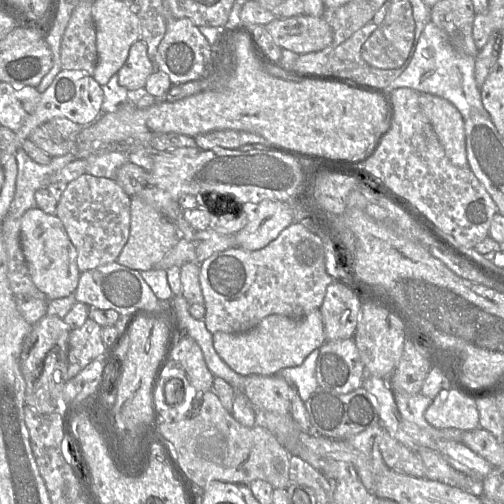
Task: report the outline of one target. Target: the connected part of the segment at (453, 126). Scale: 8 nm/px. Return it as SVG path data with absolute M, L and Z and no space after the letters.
M420 93L419 103L450 162L468 167L464 119L458 109L448 100L428 93Z

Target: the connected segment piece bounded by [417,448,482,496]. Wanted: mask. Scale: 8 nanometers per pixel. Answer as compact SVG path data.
M421 448L417 453L425 466L426 479L482 496L482 481L474 481L470 476L453 468L439 452L429 448Z

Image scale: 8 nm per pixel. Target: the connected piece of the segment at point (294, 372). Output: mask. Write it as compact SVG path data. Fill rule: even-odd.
M316 349L305 358L300 366L285 368L277 374L297 390L303 402L307 401L318 387L315 377L315 366L318 355L319 349Z

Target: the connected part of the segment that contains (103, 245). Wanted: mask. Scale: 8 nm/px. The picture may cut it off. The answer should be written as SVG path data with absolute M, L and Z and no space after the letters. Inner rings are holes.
M83 174L69 182L57 203L54 214L62 222L66 234L77 252L77 267L80 273L116 262L127 242L130 228L130 197L114 180Z

